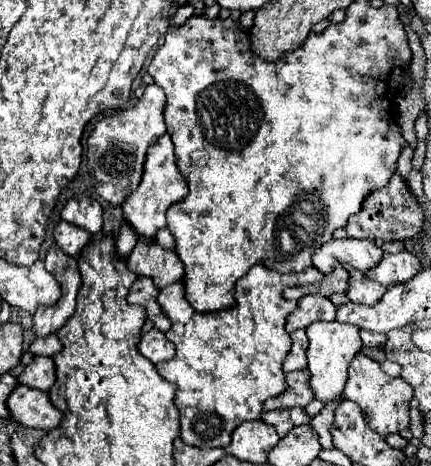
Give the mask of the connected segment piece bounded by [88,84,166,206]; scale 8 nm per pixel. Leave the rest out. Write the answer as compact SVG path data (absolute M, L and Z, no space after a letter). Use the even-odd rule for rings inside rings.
M150 84L134 108L118 110L96 122L88 138L88 168L96 182L94 188L106 202L120 206L138 188L146 150L154 140L158 140L158 136L166 132L164 106L164 90L158 84Z

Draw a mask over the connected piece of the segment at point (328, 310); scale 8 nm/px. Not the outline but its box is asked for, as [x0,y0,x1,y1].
[286,294,336,332]

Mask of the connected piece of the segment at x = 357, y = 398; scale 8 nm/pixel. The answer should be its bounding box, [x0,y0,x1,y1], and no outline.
[344,352,414,436]

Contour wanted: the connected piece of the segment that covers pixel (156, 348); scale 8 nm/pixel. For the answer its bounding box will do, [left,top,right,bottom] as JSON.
[138,328,174,364]

